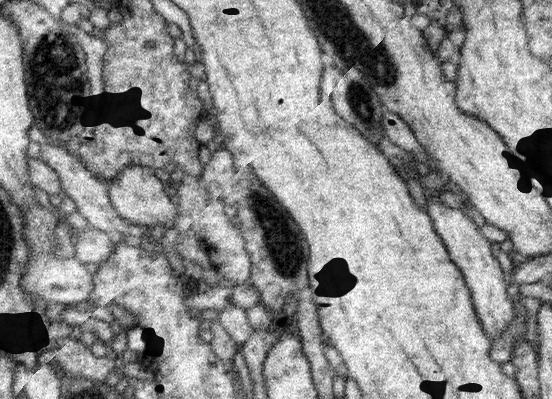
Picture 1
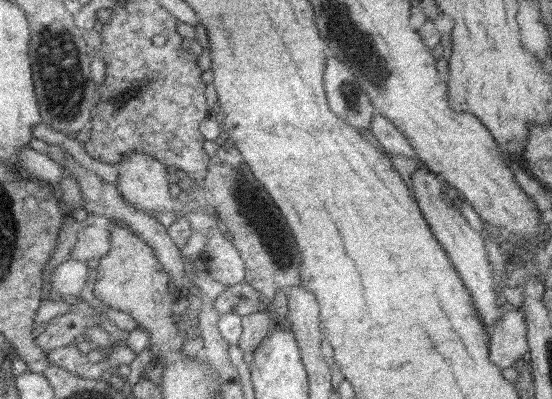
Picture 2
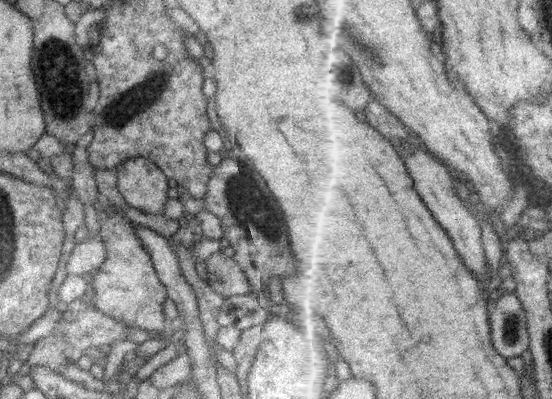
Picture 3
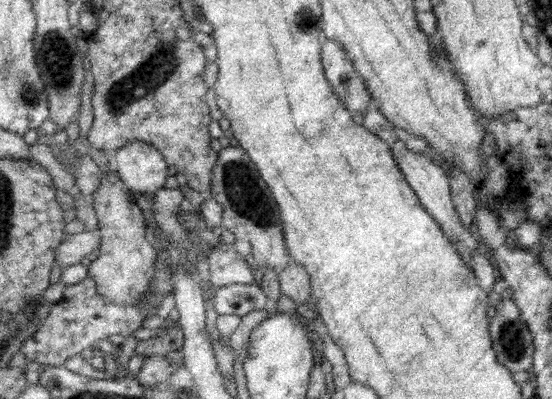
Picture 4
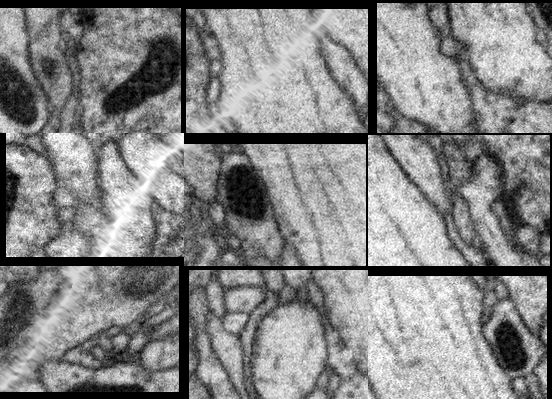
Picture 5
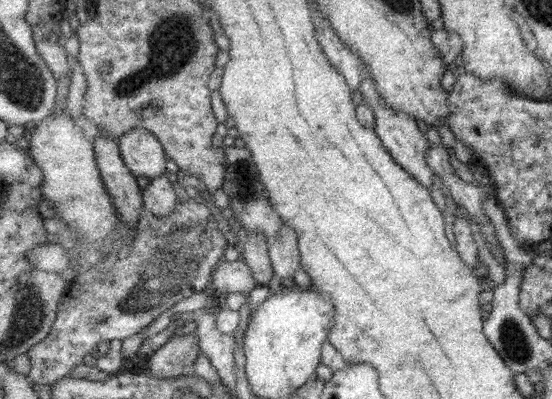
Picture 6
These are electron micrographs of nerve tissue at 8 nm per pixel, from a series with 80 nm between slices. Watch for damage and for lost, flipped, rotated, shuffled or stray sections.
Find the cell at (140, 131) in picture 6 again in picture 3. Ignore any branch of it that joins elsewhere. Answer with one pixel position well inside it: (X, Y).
(145, 188)

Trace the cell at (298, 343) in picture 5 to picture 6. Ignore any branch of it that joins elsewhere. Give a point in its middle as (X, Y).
(282, 347)

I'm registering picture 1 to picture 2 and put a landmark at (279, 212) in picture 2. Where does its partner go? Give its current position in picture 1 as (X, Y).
(284, 207)

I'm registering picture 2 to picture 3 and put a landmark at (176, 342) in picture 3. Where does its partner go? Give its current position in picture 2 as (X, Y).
(175, 330)

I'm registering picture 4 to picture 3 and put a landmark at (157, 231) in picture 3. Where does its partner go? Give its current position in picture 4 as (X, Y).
(156, 219)

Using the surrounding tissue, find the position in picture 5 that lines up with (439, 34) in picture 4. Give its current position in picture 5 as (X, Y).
(450, 33)

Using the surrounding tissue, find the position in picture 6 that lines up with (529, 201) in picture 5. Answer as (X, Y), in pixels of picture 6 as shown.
(529, 203)

